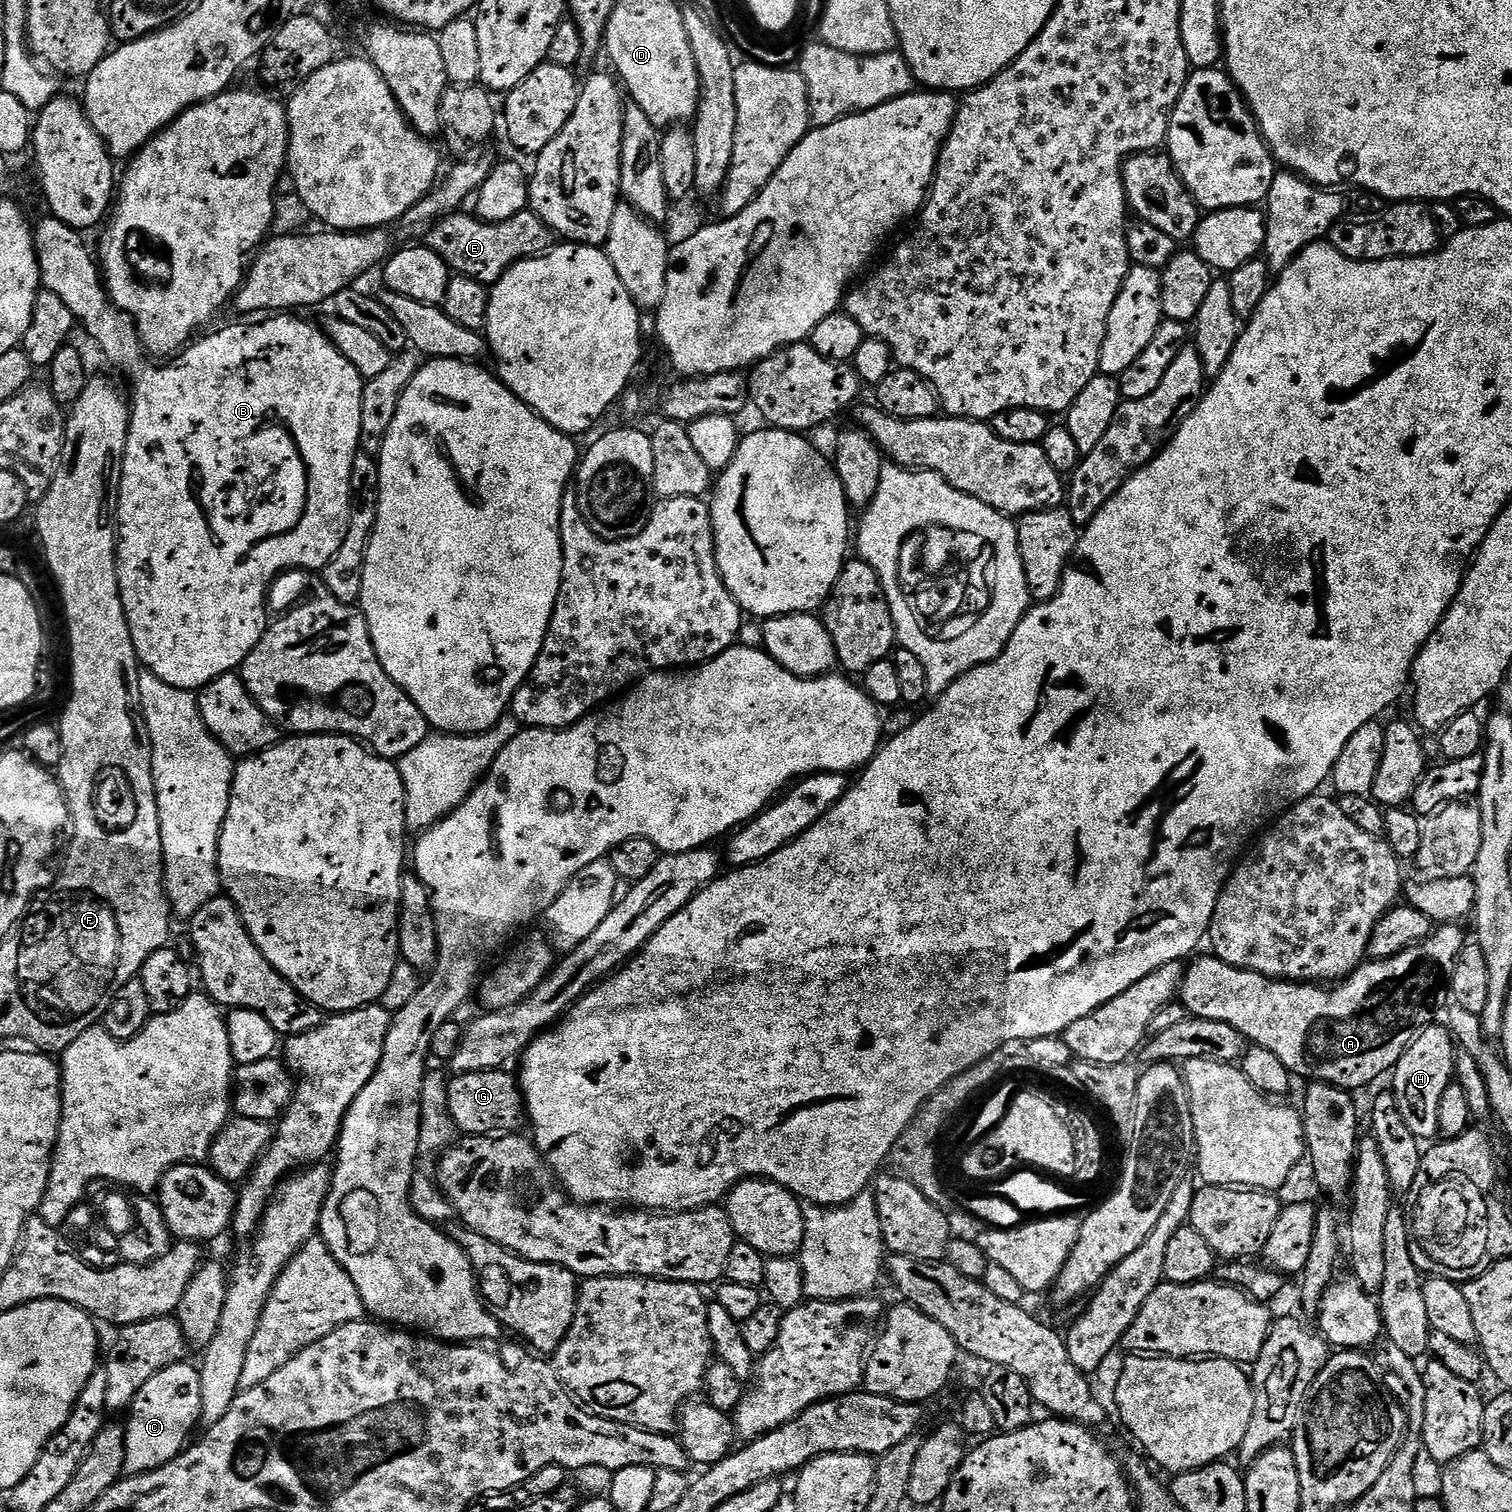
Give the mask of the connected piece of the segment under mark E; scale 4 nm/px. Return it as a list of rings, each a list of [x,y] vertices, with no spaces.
[[[461,210],[437,220],[426,233],[426,247],[434,250],[438,258],[448,263],[449,269],[457,276],[474,278],[474,282],[491,286],[518,262],[531,256],[543,256],[554,244],[554,233],[530,210],[506,218],[506,222],[486,222],[475,214]]]

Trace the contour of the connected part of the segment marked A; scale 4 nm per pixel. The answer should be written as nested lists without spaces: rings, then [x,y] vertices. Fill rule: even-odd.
[[[1441,924],[1421,944],[1402,950],[1389,960],[1372,960],[1361,964],[1347,978],[1329,987],[1332,988],[1329,992],[1324,986],[1272,980],[1248,968],[1235,968],[1222,962],[1215,954],[1197,955],[1187,965],[1189,968],[1183,969],[1178,1000],[1188,1011],[1189,1017],[1226,1022],[1241,1032],[1249,1045],[1270,1050],[1270,1054],[1275,1054],[1293,1077],[1305,1076],[1308,1082],[1357,1090],[1374,1083],[1379,1076],[1387,1077],[1412,1041],[1435,1021],[1432,1019],[1440,1003],[1442,1008],[1446,1000],[1454,962],[1466,943],[1462,929],[1460,924]]]

